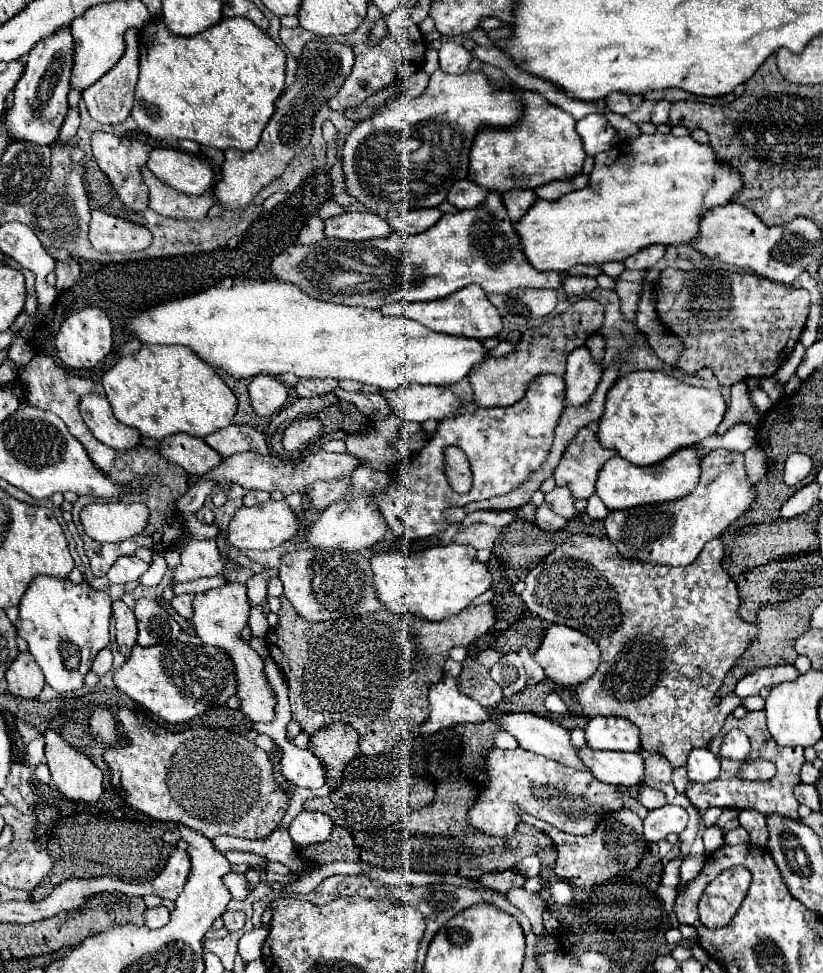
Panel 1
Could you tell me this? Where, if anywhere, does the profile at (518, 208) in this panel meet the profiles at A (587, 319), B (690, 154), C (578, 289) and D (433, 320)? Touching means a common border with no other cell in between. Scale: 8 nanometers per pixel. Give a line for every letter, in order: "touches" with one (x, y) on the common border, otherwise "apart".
A: apart
B: touches (526, 212)
C: apart
D: apart

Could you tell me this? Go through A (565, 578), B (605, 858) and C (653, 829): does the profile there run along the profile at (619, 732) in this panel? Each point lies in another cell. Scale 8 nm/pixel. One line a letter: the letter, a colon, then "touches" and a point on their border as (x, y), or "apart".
A: touches (626, 719)
B: apart
C: apart

